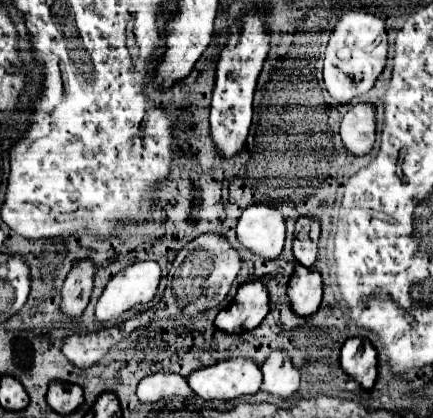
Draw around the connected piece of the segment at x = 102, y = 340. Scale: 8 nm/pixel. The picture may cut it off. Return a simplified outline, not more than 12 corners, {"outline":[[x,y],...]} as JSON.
{"outline":[[117,328],[73,334],[63,354],[77,368],[95,366],[113,344]]}

